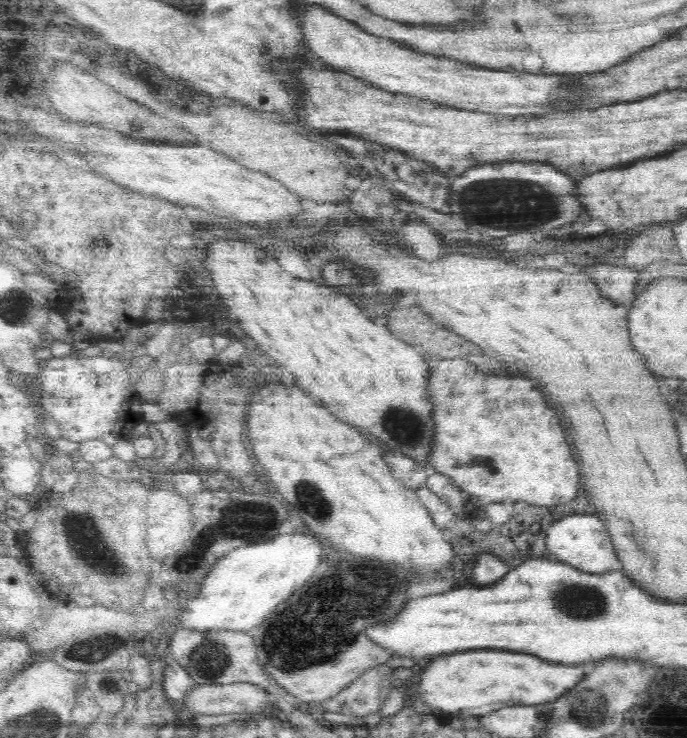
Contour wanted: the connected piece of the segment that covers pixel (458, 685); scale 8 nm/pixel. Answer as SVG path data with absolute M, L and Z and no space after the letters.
M470 650L430 662L424 668L422 676L418 676L418 680L414 682L414 688L422 702L447 714L462 714L470 710L474 710L472 714L480 710L488 710L487 713L490 713L503 706L553 702L576 686L593 668L594 664L550 664L536 656L514 654L509 650Z

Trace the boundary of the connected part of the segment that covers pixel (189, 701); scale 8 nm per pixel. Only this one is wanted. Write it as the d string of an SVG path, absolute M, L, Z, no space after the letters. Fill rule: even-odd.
M234 682L232 684L212 684L196 685L188 692L185 692L183 702L184 708L196 716L203 714L238 714L238 713L256 713L264 711L277 704L275 698L272 698L269 692L262 690L255 684L249 682Z

